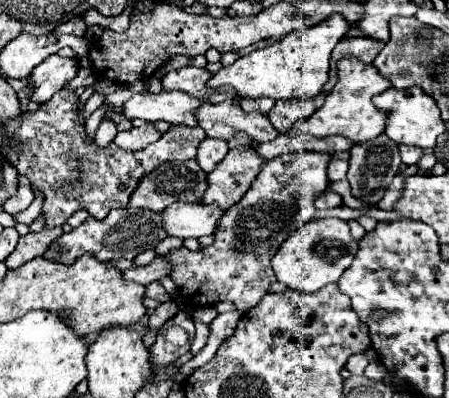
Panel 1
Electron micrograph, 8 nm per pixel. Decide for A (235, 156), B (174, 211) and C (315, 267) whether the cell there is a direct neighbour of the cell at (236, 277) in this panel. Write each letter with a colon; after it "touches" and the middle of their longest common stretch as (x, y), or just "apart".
A: touches (248, 188)
B: touches (218, 220)
C: touches (281, 244)

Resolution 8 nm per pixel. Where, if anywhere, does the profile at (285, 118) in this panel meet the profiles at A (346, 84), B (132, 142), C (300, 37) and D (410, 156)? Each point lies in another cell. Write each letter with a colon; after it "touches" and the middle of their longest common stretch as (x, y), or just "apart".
A: touches (307, 117)
B: apart
C: touches (298, 97)
D: apart

